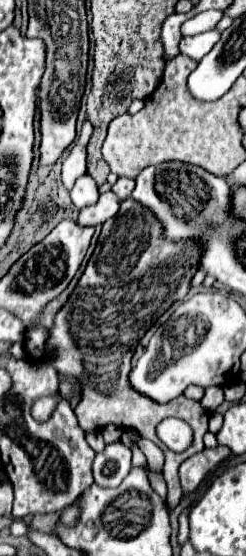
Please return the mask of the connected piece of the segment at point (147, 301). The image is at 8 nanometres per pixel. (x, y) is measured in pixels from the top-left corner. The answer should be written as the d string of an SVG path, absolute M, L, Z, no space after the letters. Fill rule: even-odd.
M131 197L121 201L119 213L103 223L97 249L93 251L93 257L89 259L73 295L57 313L49 339L49 347L55 351L49 363L57 367L61 375L75 377L81 383L83 397L75 407L75 415L85 433L115 425L121 429L133 429L161 447L165 453L163 475L167 481L165 503L169 511L173 511L185 495L179 485L177 469L185 459L203 451L203 435L207 433L211 413L199 401L183 395L171 403L157 405L155 401L133 393L133 389L129 389L129 371L133 347L139 345L139 339L177 299L187 295L189 283L199 269L201 251L201 241L167 239L163 235L161 221L151 209L139 205ZM167 417L183 419L193 427L195 441L185 453L173 453L159 441L155 427Z

